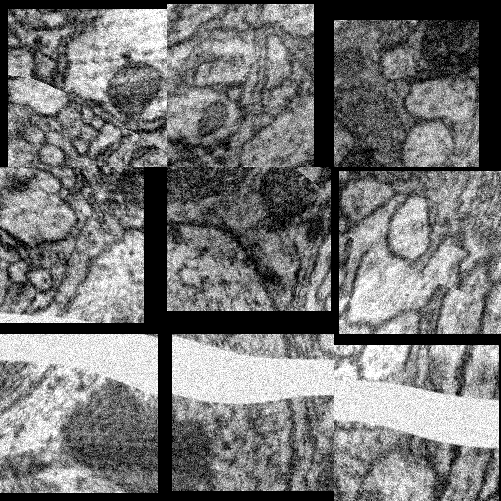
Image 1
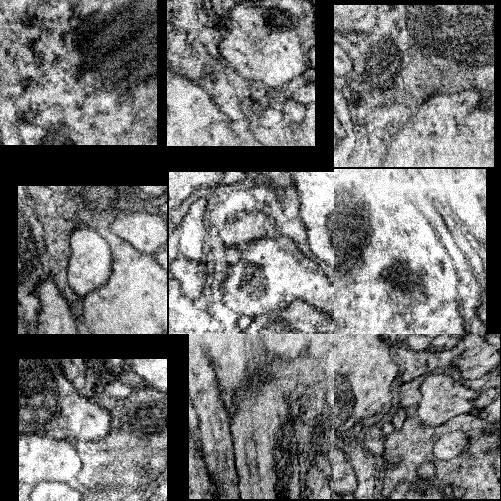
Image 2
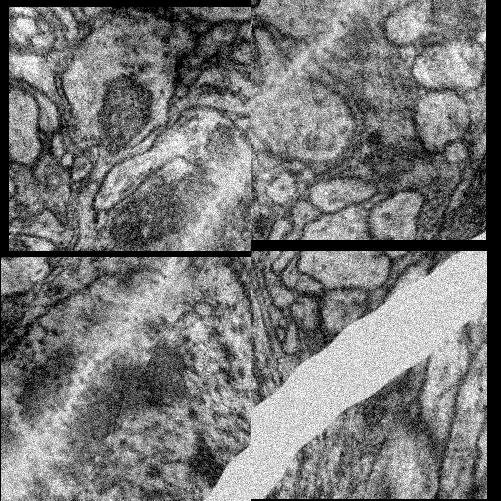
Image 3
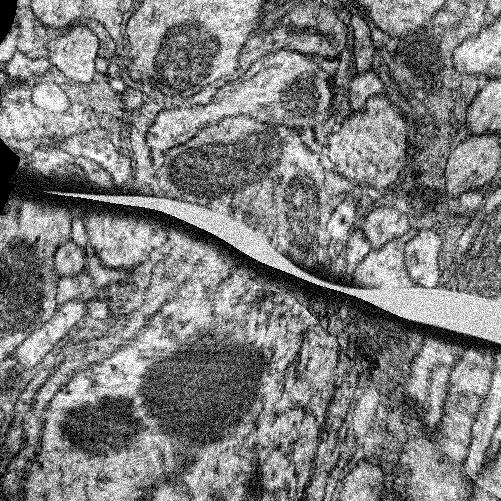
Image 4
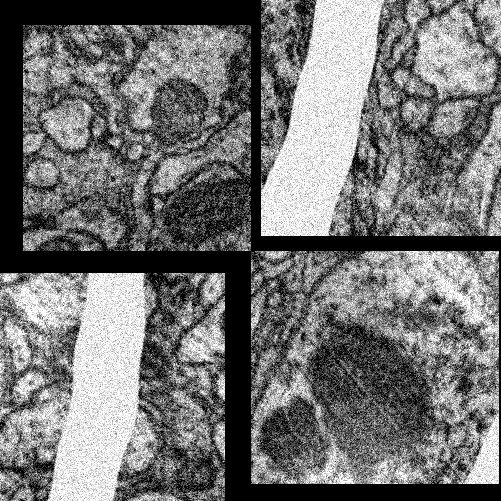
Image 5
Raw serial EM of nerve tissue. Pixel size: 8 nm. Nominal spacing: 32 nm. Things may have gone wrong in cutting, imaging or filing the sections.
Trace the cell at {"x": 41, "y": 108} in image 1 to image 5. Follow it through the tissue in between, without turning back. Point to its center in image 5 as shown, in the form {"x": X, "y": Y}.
{"x": 69, "y": 126}

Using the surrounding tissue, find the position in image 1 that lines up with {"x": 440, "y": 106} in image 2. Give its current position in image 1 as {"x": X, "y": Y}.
{"x": 217, "y": 239}

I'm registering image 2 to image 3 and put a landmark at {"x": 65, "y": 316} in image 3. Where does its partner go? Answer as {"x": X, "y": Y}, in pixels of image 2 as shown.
{"x": 191, "y": 107}

